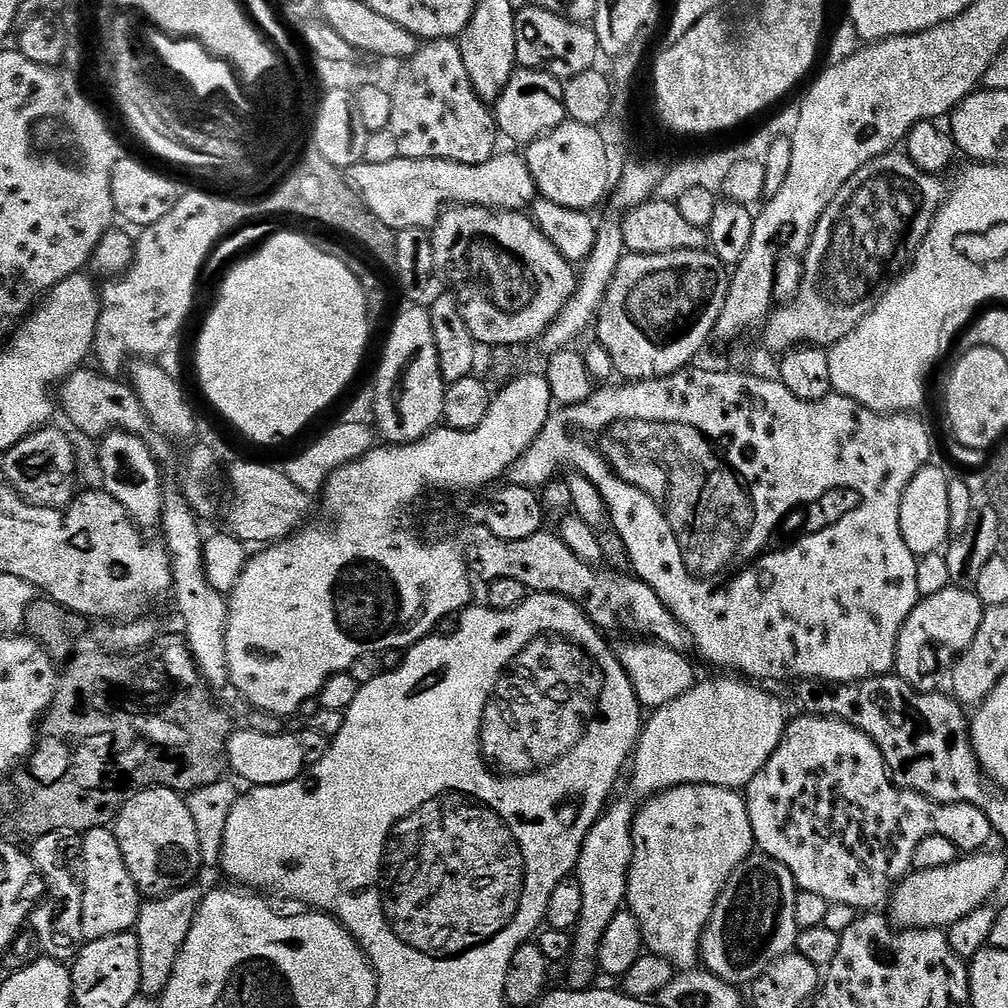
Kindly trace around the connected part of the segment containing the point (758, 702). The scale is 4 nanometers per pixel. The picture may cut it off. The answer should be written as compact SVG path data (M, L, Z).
M728 678L732 680L704 680L701 679L686 694L682 694L682 698L674 698L674 702L670 702L666 706L655 709L651 713L652 716L647 717L646 723L641 727L640 739L636 742L636 750L630 760L630 772L632 768L632 788L640 795L640 798L651 798L660 795L660 793L677 788L683 784L709 784L710 786L718 786L719 788L730 788L733 790L747 789L748 783L754 778L754 774L758 774L758 770L762 770L762 766L766 766L766 762L770 762L770 758L774 754L774 750L778 750L778 746L784 737L784 729L786 727L786 719L784 720L784 704L772 692L763 692L763 687L757 686L755 683L749 682L744 678Z

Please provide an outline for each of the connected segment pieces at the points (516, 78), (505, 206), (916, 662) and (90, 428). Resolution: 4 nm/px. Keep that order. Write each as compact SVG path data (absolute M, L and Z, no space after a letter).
M517 70L513 72L500 97L495 100L494 115L501 137L509 136L510 139L517 140L520 146L527 146L564 123L563 83L544 72Z
M497 154L478 166L445 160L405 160L383 166L359 163L354 169L354 187L364 205L390 229L431 229L445 206L475 206L505 212L520 212L537 199L536 183L523 155Z
M949 586L946 590L942 590L942 594L923 597L914 611L904 619L896 647L895 675L905 680L910 687L918 689L919 692L937 691L941 687L939 684L949 679L957 656L961 656L968 649L970 642L974 642L974 634L978 634L978 626L982 626L984 609L984 604L976 597L975 591L967 588Z
M81 366L59 385L58 408L68 415L68 420L80 432L88 436L103 438L110 432L134 432L144 434L149 431L148 416L144 413L140 399L131 385L120 378L113 378L99 370L91 372L88 366Z

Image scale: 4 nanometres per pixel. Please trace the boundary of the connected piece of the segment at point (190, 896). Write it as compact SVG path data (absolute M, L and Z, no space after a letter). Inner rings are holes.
M189 886L141 903L134 931L138 938L138 950L142 954L140 991L145 997L159 998L164 995L170 974L174 974L174 962L182 950L182 942L186 942L186 934L190 934L190 926L194 926L201 899L201 889Z

